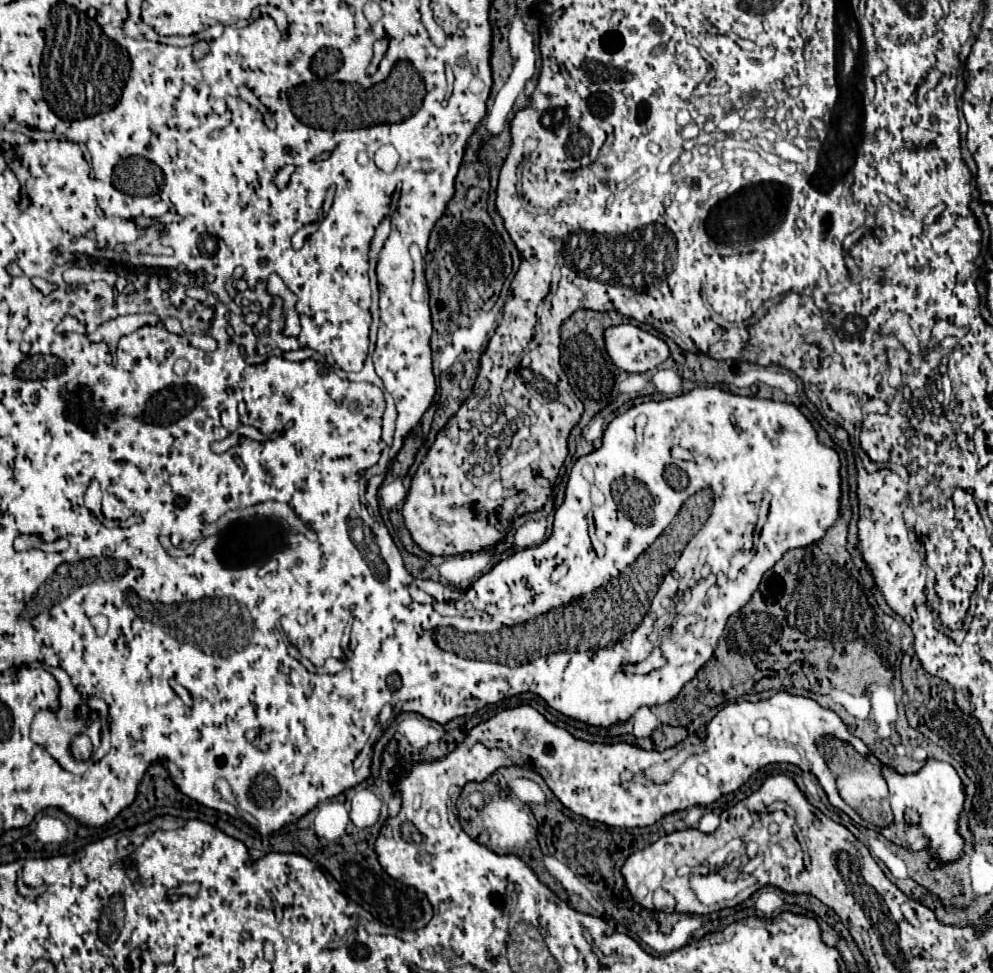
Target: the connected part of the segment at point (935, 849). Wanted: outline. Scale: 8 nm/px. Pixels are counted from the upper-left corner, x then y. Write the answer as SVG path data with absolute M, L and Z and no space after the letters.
M926 759L918 773L900 775L898 771L879 763L882 774L890 787L890 803L894 813L894 823L888 827L886 837L896 845L908 849L930 849L934 859L930 867L938 867L944 861L956 861L964 849L964 841L958 835L958 815L963 812L964 787L952 765Z

